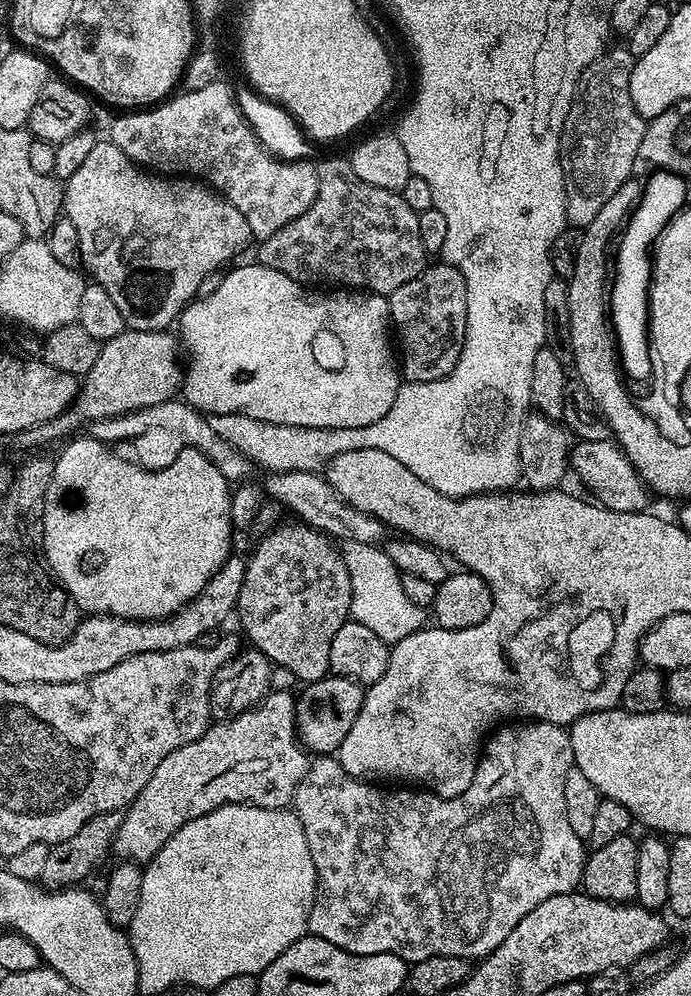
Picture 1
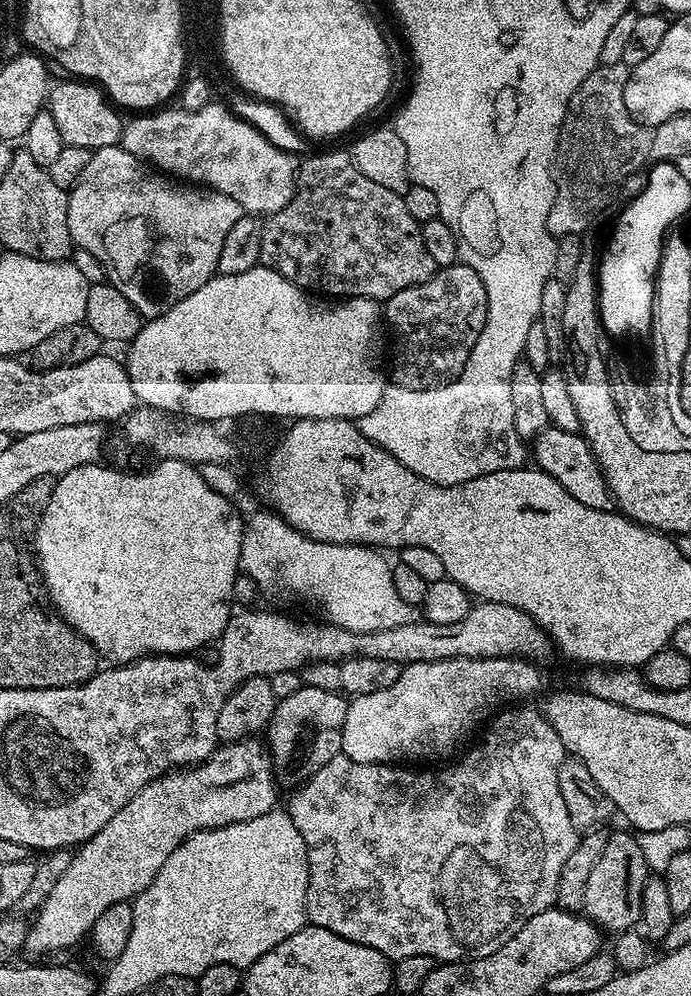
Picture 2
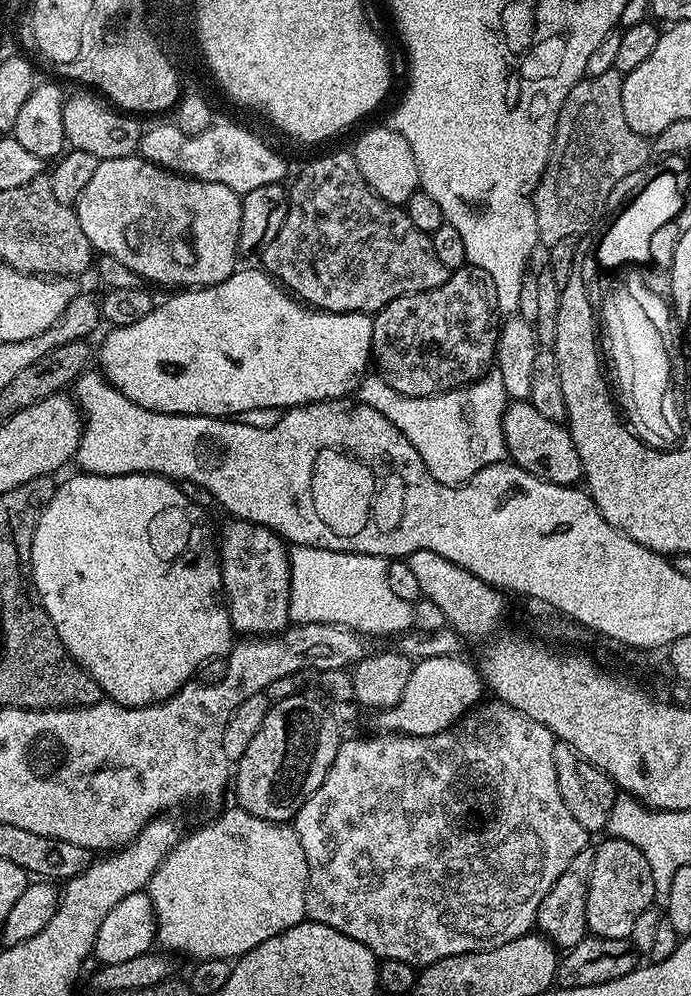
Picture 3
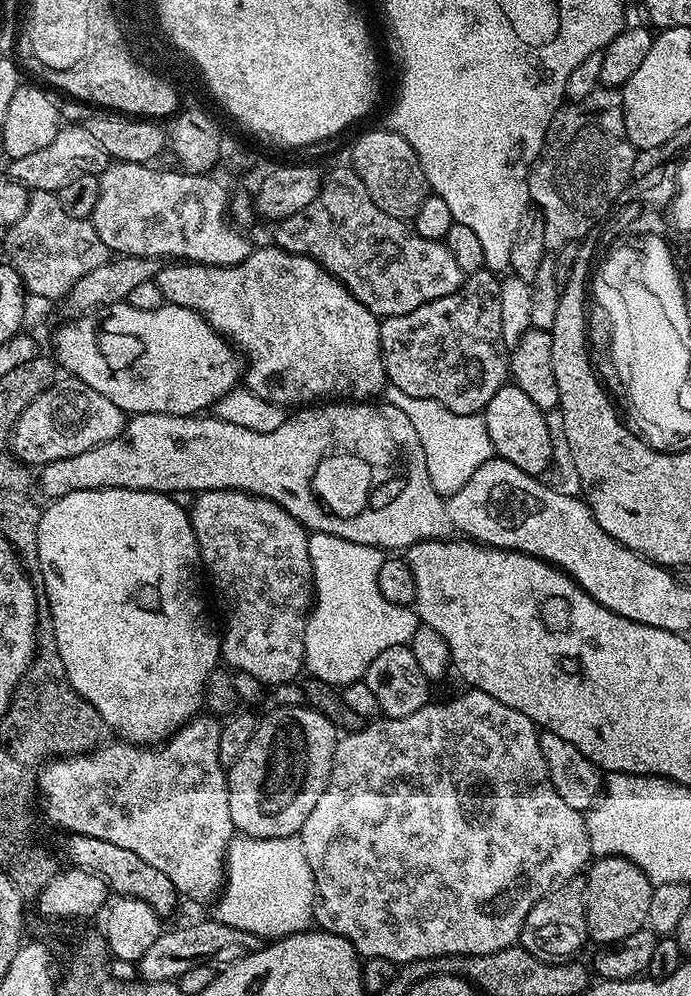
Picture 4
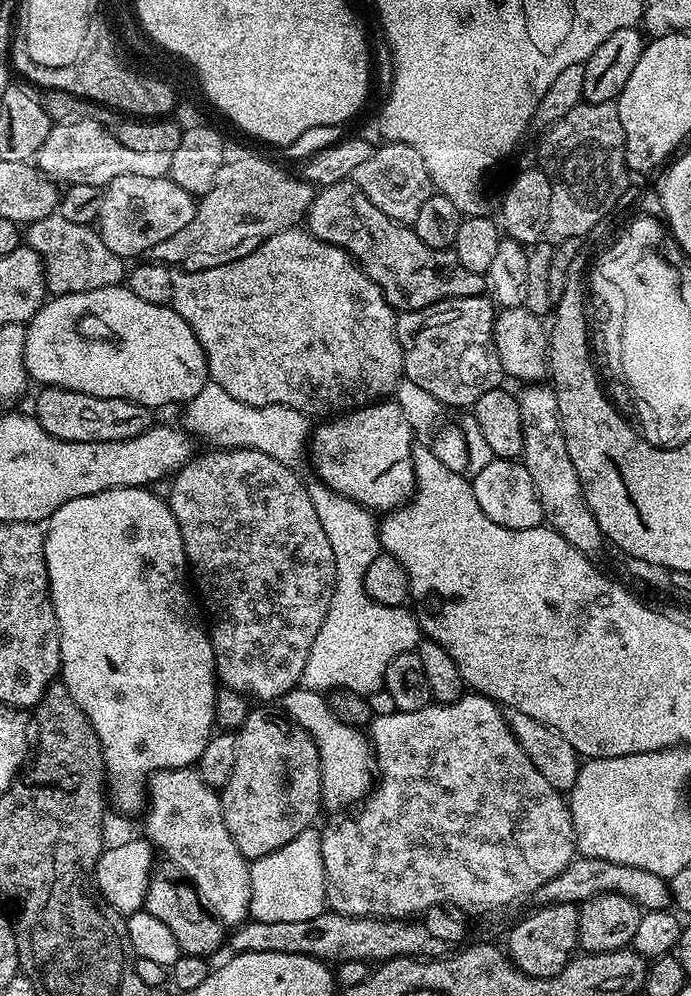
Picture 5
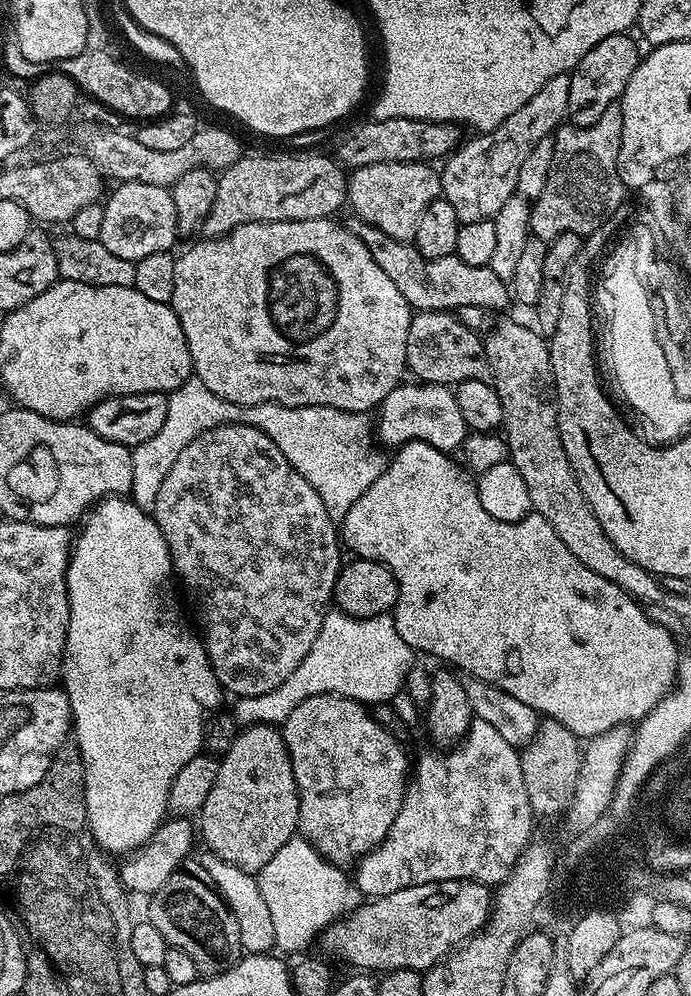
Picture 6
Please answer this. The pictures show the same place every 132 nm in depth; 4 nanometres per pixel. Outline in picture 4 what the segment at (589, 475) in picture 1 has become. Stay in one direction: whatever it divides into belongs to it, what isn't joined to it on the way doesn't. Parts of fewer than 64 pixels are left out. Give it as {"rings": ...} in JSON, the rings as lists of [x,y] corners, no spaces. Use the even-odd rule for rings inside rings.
{"rings":[[[505,382],[500,389],[490,398],[484,407],[484,421],[486,434],[490,434],[492,451],[497,457],[522,470],[526,474],[540,478],[544,471],[552,464],[552,432],[548,429],[549,417],[522,390],[517,384]]]}

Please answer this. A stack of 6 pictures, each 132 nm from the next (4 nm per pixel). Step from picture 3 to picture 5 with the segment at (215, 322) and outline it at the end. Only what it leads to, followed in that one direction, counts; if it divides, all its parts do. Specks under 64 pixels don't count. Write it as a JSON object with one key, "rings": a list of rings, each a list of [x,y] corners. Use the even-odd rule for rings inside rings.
{"rings":[[[115,284],[114,286],[106,286],[102,290],[90,290],[82,294],[66,294],[65,296],[52,296],[45,299],[44,305],[32,315],[28,321],[27,332],[25,334],[25,370],[27,375],[37,380],[37,385],[47,386],[49,388],[65,388],[68,392],[81,392],[82,394],[90,394],[98,398],[122,398],[123,400],[133,400],[142,406],[153,410],[164,408],[167,404],[177,404],[183,406],[189,400],[194,398],[194,394],[198,394],[198,390],[202,390],[204,384],[209,383],[208,363],[206,362],[206,354],[202,350],[202,346],[198,342],[198,338],[194,338],[194,330],[190,330],[190,326],[175,308],[154,302],[145,302],[143,298],[138,298],[138,294],[134,294],[127,286]]]}

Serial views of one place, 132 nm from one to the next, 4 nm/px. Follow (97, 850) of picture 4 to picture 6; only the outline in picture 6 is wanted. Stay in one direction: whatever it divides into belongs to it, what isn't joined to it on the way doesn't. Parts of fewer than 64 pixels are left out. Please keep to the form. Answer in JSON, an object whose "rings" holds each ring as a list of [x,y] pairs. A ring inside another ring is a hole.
{"rings":[[[181,870],[170,874],[166,886],[147,901],[147,923],[158,926],[162,938],[173,948],[184,951],[204,976],[216,976],[230,970],[242,958],[244,947],[238,934],[238,922],[228,903],[207,879]]]}

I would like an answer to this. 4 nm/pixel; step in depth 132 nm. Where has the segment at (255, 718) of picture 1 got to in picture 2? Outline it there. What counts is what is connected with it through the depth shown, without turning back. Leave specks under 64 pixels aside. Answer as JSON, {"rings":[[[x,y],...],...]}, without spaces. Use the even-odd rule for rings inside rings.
{"rings":[[[249,738],[247,740],[221,743],[216,751],[210,754],[210,758],[206,758],[202,763],[170,771],[165,776],[159,776],[157,780],[150,781],[146,787],[139,788],[134,794],[134,798],[130,798],[130,802],[126,802],[126,806],[122,806],[122,810],[118,810],[118,814],[114,814],[114,818],[110,818],[110,822],[106,822],[106,826],[102,826],[102,830],[98,830],[98,834],[94,834],[94,838],[90,838],[72,852],[70,866],[66,866],[66,871],[63,872],[62,878],[58,878],[54,890],[50,890],[50,898],[46,898],[46,902],[35,913],[34,919],[36,921],[34,919],[31,921],[28,937],[24,943],[25,949],[29,953],[31,951],[60,952],[63,948],[74,947],[83,936],[85,939],[91,933],[94,922],[98,922],[98,917],[105,910],[110,910],[110,906],[131,902],[136,899],[136,895],[142,890],[146,890],[146,886],[150,886],[150,882],[154,882],[154,874],[158,874],[158,870],[162,870],[166,858],[170,858],[170,854],[174,854],[174,850],[178,850],[178,846],[182,846],[182,842],[186,842],[186,838],[209,828],[221,828],[238,822],[250,822],[250,818],[262,818],[262,814],[273,811],[277,807],[276,791],[278,791],[278,785],[276,775],[272,772],[272,757],[268,755],[268,749],[263,743],[255,744],[256,742],[255,739]]]}

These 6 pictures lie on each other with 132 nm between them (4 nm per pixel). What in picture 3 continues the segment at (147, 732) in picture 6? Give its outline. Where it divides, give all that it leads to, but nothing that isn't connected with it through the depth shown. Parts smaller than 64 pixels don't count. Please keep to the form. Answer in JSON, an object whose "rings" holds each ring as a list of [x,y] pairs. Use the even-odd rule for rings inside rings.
{"rings":[[[131,472],[125,476],[89,476],[87,474],[75,474],[64,485],[56,488],[54,498],[44,507],[44,513],[40,515],[38,526],[34,530],[34,538],[32,539],[32,580],[36,584],[36,593],[40,595],[40,601],[44,604],[46,614],[50,614],[50,622],[54,622],[54,630],[58,630],[58,638],[62,638],[62,646],[66,646],[66,650],[77,662],[83,666],[89,674],[94,678],[94,682],[98,682],[98,686],[103,690],[105,697],[114,701],[115,704],[121,704],[127,708],[141,708],[142,706],[150,706],[162,702],[166,698],[170,698],[184,684],[189,683],[199,673],[202,665],[207,660],[227,657],[232,651],[234,643],[234,629],[232,619],[228,613],[228,605],[224,599],[222,591],[222,574],[220,573],[220,553],[218,551],[218,532],[212,529],[212,524],[208,521],[208,516],[204,513],[204,508],[200,504],[195,504],[186,493],[183,492],[181,485],[175,480],[169,480],[167,476],[153,476],[150,472]]]}

